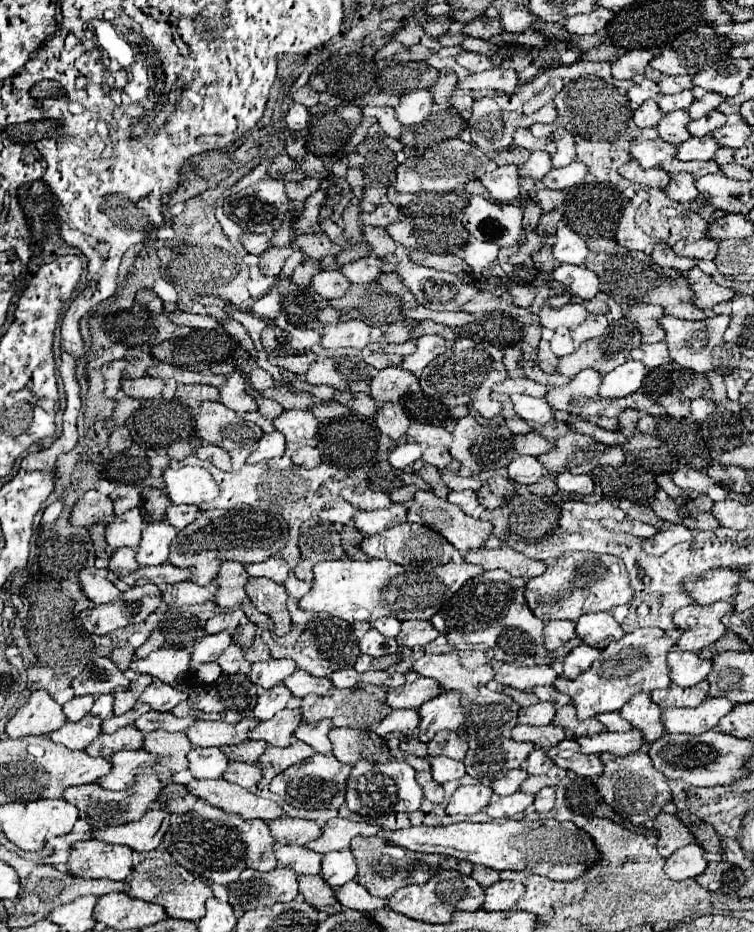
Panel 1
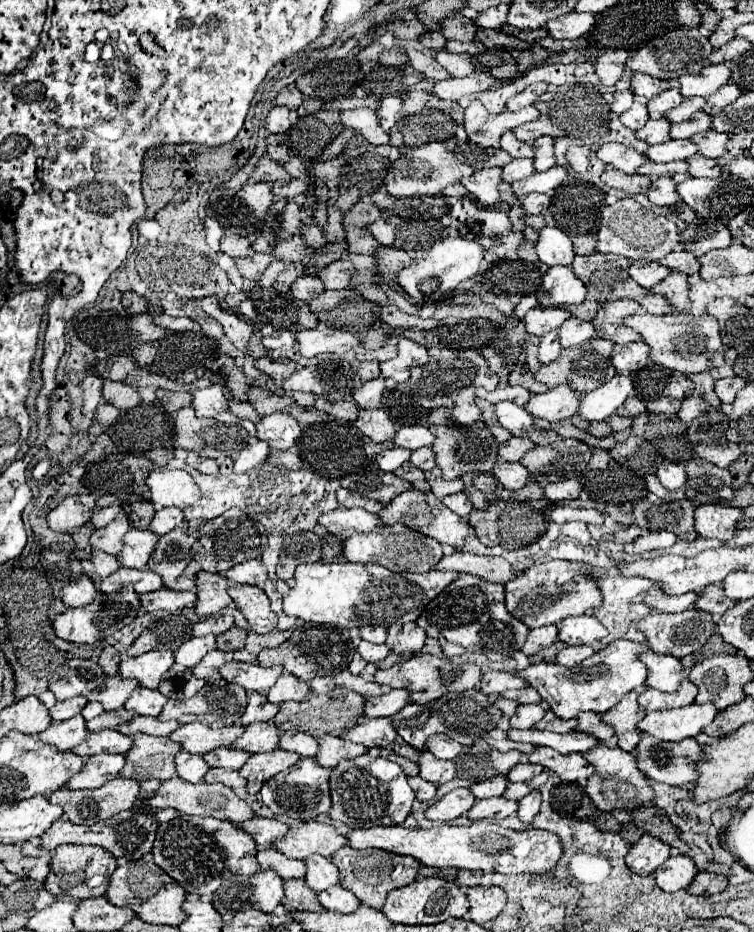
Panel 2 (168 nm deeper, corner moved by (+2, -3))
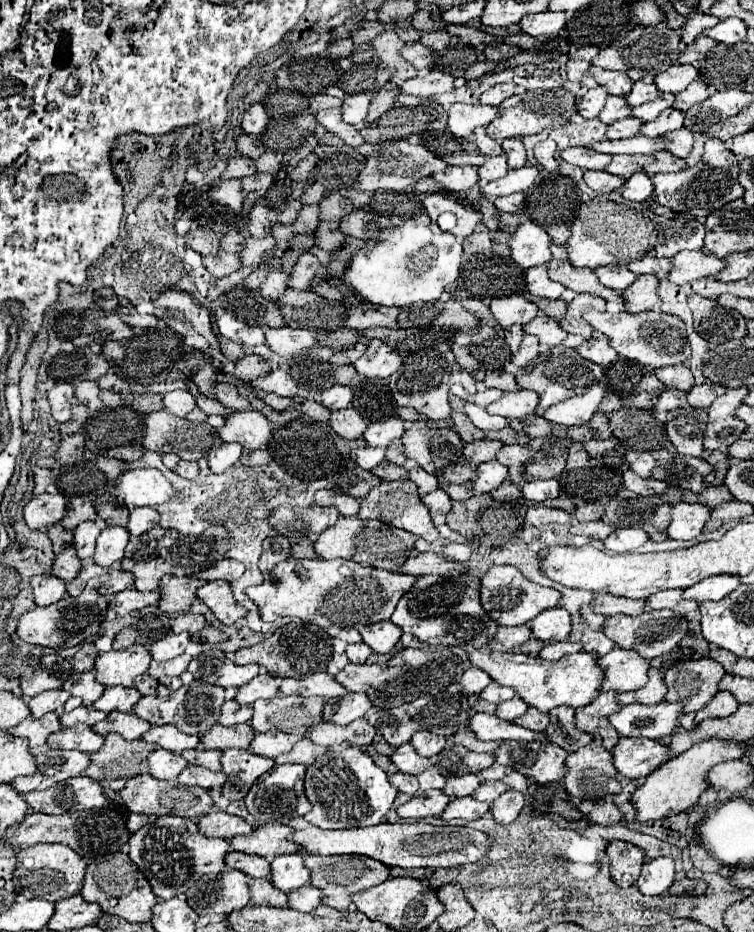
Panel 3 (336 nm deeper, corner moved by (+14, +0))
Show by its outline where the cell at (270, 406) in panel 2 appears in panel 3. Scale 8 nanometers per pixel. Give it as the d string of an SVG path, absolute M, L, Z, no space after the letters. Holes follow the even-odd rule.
M217 384L215 400L219 400L225 408L231 410L251 410L251 404L241 394L237 394L237 388L233 384Z

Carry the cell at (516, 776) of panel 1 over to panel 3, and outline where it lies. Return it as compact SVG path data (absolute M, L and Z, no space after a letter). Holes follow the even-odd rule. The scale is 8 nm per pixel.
M465 774L465 776L449 776L443 792L451 798L455 796L471 796L479 788L481 780L477 774Z

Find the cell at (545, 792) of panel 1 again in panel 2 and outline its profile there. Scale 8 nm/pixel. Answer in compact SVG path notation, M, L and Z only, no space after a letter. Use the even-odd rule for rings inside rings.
M535 789L519 801L519 811L517 813L519 813L519 819L523 823L531 823L533 817L539 813L539 809L541 809L541 793Z

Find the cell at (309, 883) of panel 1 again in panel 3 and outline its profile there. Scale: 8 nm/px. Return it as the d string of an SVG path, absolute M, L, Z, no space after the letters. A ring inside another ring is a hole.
M249 878L249 896L257 906L287 906L287 894L273 888L267 878Z

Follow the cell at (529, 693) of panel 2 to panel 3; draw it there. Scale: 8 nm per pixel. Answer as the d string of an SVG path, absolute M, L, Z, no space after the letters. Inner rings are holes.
M491 682L491 684L489 684L487 688L483 688L483 692L481 692L481 698L483 698L483 700L495 702L495 704L505 702L505 700L511 700L513 696L515 696L515 692L513 692L511 688L505 688L505 686L497 684L497 682Z

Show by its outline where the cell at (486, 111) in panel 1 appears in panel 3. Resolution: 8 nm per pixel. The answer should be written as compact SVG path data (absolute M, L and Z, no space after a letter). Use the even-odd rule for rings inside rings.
M453 104L447 114L447 128L461 138L469 138L477 126L487 126L499 116L497 108L483 104Z

